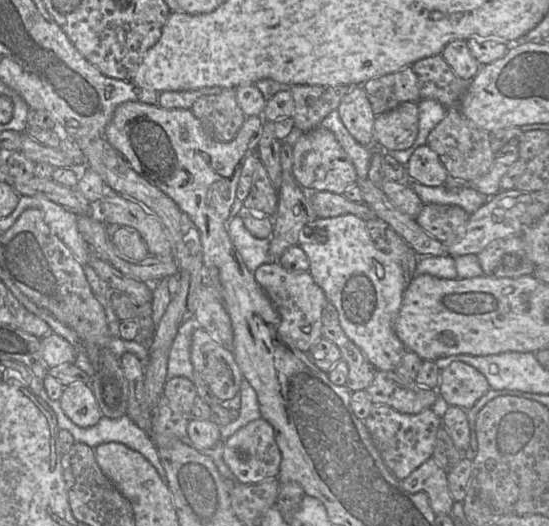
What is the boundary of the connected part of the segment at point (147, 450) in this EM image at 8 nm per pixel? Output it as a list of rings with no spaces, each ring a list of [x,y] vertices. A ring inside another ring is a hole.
[[[34,376],[33,381],[29,386],[35,391],[36,395],[40,396],[54,411],[57,417],[58,427],[69,431],[74,437],[75,442],[84,443],[92,448],[96,448],[98,445],[109,442],[119,442],[127,447],[139,452],[142,454],[156,469],[160,478],[168,486],[168,480],[166,472],[160,462],[157,448],[153,443],[151,437],[143,431],[139,426],[137,426],[127,415],[122,416],[118,419],[111,419],[105,416],[102,416],[97,424],[92,427],[82,428],[74,424],[68,416],[64,413],[59,400],[52,400],[48,397],[46,390],[43,386],[43,379],[39,379]]]

